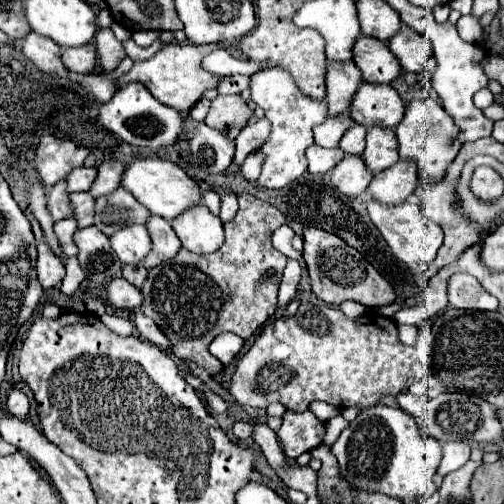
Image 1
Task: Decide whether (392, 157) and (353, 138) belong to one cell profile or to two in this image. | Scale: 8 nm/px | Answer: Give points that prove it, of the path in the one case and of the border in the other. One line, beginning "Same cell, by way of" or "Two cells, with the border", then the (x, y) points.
Two cells, with the border (361, 156), (364, 154), (364, 149), (366, 146), (365, 138), (367, 135), (367, 128)

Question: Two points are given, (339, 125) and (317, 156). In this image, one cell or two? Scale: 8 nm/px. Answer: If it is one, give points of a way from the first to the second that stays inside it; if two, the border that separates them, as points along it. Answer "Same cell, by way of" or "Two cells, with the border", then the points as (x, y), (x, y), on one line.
Two cells, with the border (314, 144), (328, 149), (335, 149), (336, 147), (339, 147)

